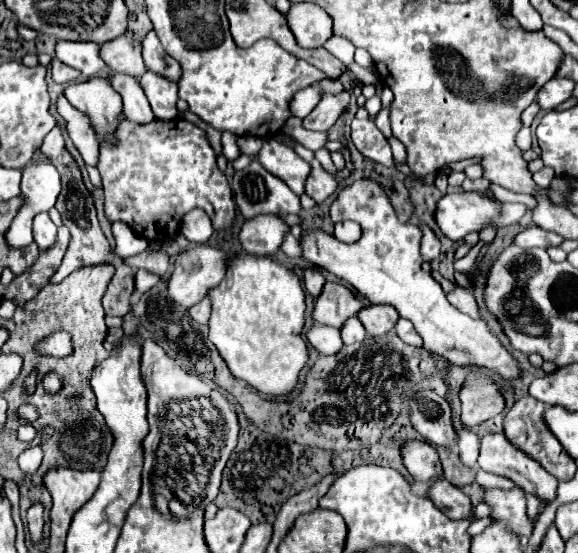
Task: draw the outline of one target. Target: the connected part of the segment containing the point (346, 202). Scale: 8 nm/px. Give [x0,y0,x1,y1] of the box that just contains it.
[302,180,520,380]

